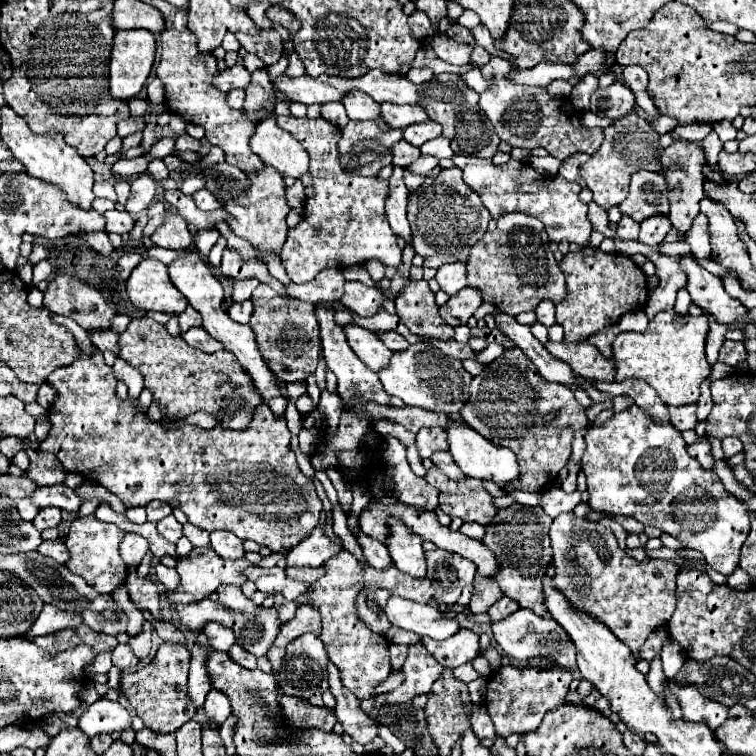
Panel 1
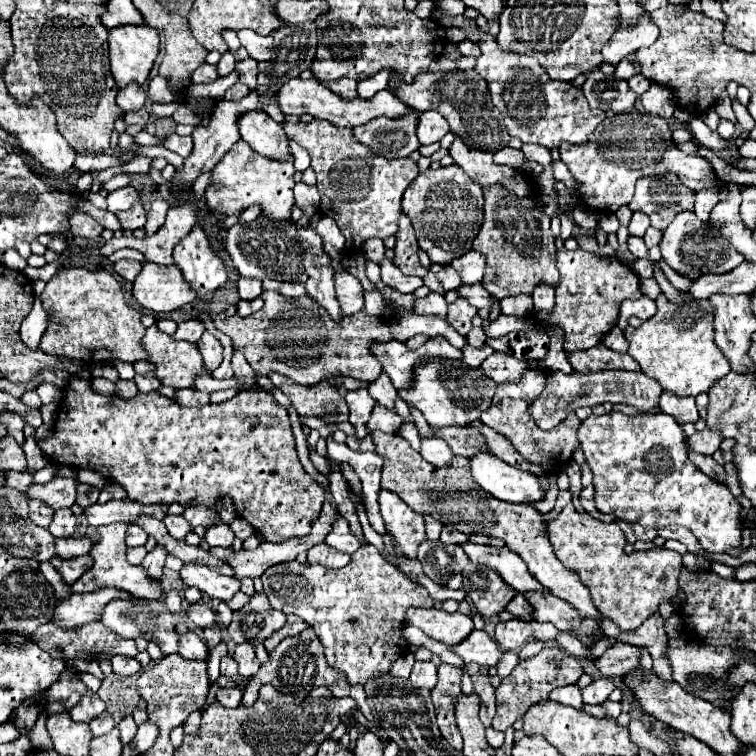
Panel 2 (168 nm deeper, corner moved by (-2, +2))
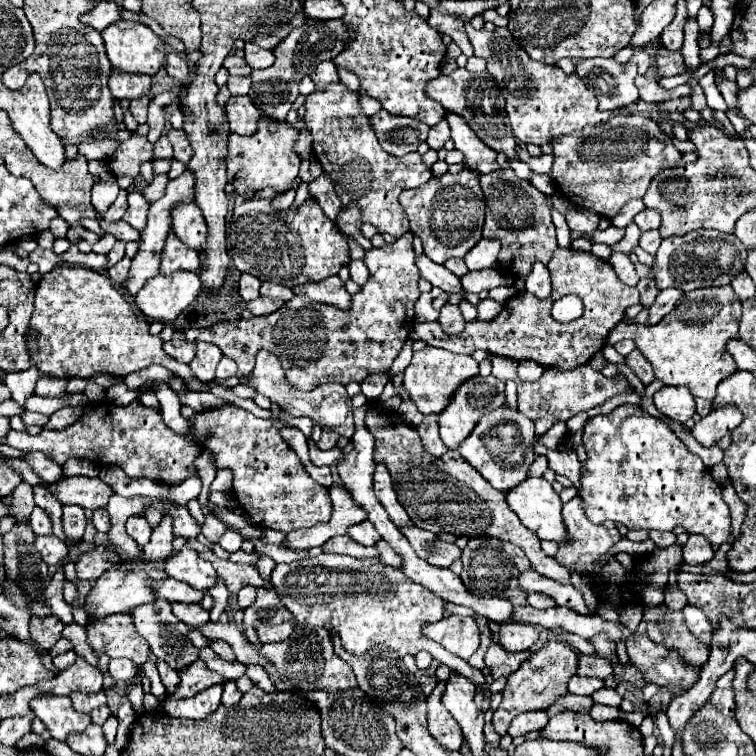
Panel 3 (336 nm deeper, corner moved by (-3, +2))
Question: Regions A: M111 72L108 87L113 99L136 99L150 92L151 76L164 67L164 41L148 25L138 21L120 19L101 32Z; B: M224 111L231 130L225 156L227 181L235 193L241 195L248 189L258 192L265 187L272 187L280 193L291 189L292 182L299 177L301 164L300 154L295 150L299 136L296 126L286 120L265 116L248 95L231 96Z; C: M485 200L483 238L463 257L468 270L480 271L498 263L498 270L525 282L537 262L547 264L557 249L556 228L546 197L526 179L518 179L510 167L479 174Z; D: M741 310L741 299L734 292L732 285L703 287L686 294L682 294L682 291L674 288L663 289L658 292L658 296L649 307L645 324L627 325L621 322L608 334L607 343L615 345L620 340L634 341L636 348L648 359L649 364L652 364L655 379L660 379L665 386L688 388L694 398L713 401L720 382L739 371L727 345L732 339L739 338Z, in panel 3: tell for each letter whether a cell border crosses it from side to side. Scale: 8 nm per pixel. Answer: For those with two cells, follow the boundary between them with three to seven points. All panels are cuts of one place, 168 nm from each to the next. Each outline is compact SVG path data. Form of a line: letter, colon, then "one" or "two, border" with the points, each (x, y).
A: two, border (111, 68), (114, 67), (125, 72), (144, 73), (150, 76)
B: two, border (264, 115), (258, 120), (255, 131), (251, 135), (231, 134)
C: two, border (483, 238), (497, 239), (500, 242), (497, 261)
D: two, border (683, 294), (674, 304), (671, 311), (657, 323), (645, 325)

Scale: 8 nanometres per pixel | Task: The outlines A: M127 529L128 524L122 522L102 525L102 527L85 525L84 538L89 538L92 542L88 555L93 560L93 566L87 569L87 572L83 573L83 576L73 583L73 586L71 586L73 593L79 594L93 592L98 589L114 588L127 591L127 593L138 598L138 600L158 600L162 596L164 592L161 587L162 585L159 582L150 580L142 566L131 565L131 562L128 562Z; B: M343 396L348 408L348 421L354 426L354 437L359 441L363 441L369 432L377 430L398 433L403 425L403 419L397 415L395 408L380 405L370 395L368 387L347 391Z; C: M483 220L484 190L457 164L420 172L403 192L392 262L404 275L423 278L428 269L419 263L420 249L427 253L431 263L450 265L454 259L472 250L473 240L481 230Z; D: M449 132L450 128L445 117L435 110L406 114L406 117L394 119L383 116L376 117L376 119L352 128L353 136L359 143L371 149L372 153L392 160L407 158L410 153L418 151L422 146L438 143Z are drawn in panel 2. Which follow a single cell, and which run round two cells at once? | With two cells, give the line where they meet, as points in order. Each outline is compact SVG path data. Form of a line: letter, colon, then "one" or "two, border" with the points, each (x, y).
A: one
B: two, border (377, 402), (371, 409), (365, 424), (368, 432)
C: two, border (402, 213), (410, 221), (420, 248)
D: two, border (418, 114), (415, 134), (421, 146)

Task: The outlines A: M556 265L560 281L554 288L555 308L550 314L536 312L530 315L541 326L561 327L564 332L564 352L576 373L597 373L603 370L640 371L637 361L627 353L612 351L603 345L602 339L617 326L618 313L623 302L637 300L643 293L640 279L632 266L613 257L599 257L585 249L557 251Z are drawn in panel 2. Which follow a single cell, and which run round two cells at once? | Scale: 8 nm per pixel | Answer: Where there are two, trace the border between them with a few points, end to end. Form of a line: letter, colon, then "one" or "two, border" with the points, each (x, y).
A: two, border (601, 342), (593, 347), (565, 352)

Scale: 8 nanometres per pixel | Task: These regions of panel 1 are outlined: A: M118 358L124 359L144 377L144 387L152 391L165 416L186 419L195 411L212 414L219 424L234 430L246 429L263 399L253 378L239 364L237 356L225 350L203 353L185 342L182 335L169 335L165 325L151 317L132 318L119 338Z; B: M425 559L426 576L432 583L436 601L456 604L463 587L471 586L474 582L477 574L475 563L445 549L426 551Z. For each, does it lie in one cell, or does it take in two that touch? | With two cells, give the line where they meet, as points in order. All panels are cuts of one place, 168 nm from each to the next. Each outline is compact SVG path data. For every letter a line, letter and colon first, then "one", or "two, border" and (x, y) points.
A: one
B: one

